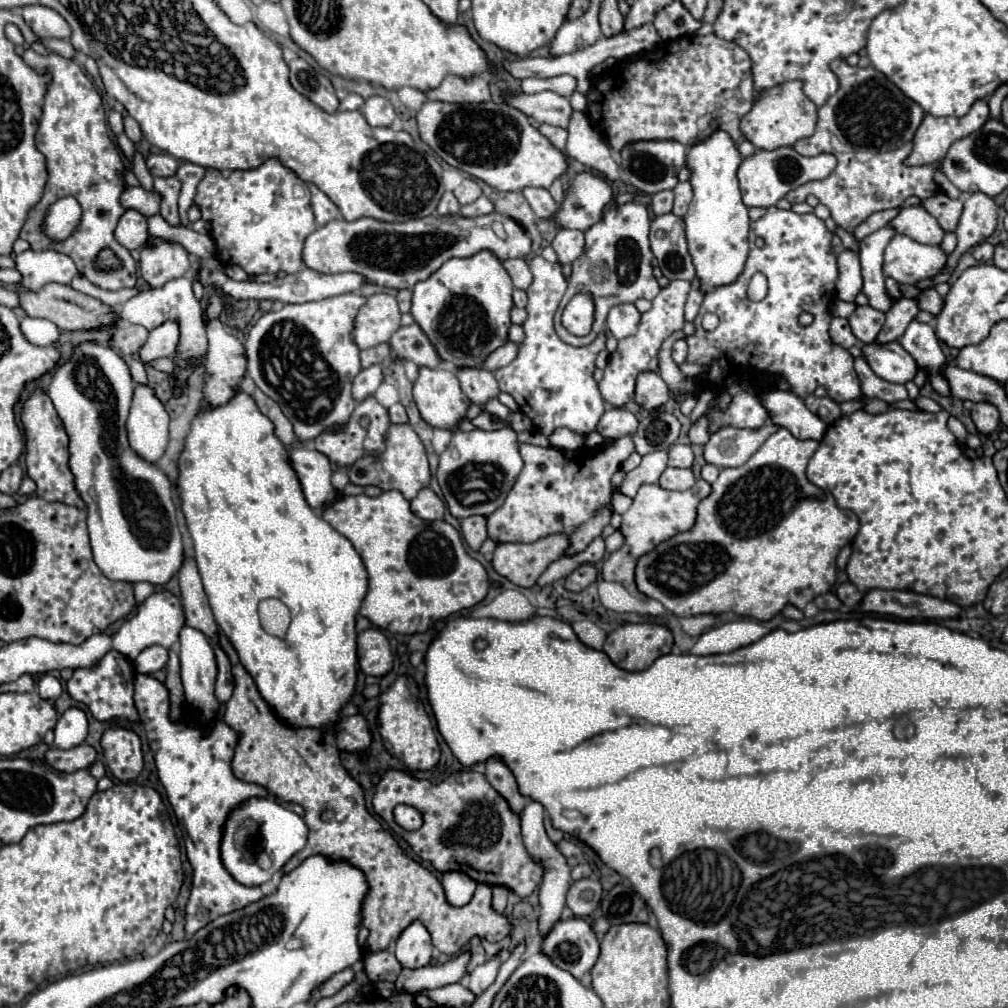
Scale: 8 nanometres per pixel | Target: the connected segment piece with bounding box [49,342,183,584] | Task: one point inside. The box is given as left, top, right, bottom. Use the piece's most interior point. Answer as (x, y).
(131, 520)

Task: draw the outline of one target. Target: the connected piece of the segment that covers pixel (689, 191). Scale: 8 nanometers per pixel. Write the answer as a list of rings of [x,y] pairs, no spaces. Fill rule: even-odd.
[[[679,182],[675,186],[675,206],[673,206],[673,214],[677,216],[685,216],[691,200],[693,200],[693,188],[689,182]]]

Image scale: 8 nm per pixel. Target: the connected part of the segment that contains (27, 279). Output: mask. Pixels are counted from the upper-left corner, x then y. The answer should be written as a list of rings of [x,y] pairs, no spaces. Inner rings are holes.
[[[25,250],[15,256],[15,270],[21,274],[19,284],[31,292],[41,290],[47,282],[69,284],[77,276],[73,260],[57,250]]]

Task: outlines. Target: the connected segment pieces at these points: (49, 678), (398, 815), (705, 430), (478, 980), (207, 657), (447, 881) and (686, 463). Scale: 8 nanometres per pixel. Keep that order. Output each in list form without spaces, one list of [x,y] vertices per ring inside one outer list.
[[[43,674],[41,680],[37,682],[37,692],[43,700],[49,700],[49,702],[55,702],[61,692],[63,692],[63,686],[61,686],[61,680],[55,678],[53,674]]]
[[[399,804],[395,808],[395,822],[405,830],[417,830],[423,826],[423,814],[413,806]]]
[[[703,414],[689,430],[689,440],[695,444],[705,444],[709,440],[709,418]]]
[[[495,954],[495,956],[491,956],[485,964],[477,966],[477,968],[473,970],[473,976],[469,978],[469,988],[471,988],[477,996],[483,994],[483,992],[485,992],[485,990],[495,982],[501,964],[503,964],[501,956]]]
[[[183,626],[181,632],[179,632],[179,644],[181,644],[181,650],[179,650],[181,682],[183,682],[185,698],[193,708],[199,710],[201,720],[211,720],[211,718],[215,718],[215,714],[219,710],[219,704],[217,704],[217,698],[213,694],[217,664],[215,664],[215,654],[213,654],[213,648],[209,644],[209,638],[203,632],[199,632],[191,626]]]
[[[445,872],[441,878],[441,884],[445,888],[445,896],[449,904],[453,906],[465,906],[473,898],[473,892],[477,886],[477,882],[465,876],[463,872]]]
[[[673,444],[669,448],[669,466],[675,468],[691,468],[693,464],[693,450],[685,444]]]

